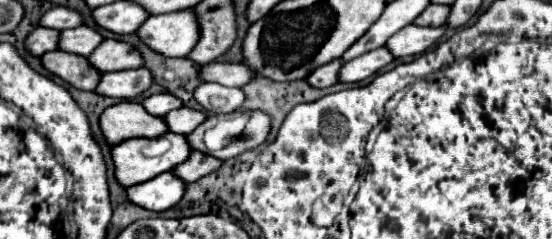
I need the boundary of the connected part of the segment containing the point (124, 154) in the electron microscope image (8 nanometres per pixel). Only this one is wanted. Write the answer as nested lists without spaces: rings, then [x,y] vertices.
[[[166,132],[164,136],[170,140],[170,150],[160,156],[144,156],[142,150],[152,142],[148,138],[128,138],[112,148],[112,158],[116,166],[116,178],[122,186],[134,186],[144,180],[150,180],[162,172],[174,170],[178,164],[188,160],[192,148],[188,148],[186,136],[176,136],[174,132]]]

